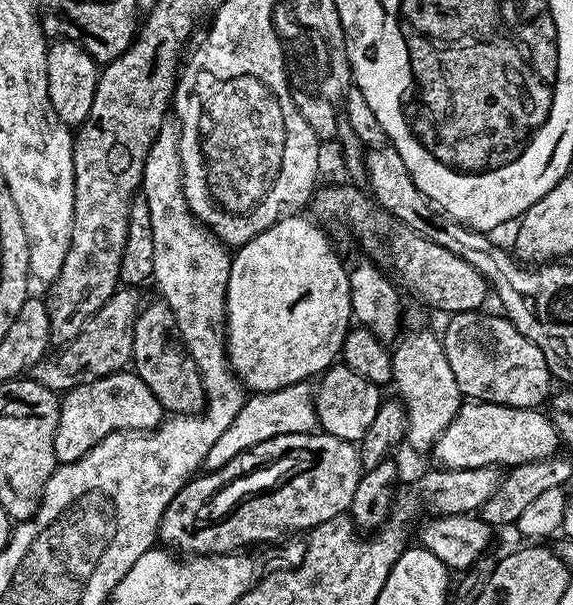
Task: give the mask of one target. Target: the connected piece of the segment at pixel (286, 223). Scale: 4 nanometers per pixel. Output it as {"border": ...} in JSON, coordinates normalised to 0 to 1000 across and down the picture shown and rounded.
{"border":[[[506,352],[405,423],[393,580],[407,618],[442,650],[485,646],[572,613],[590,598],[613,544],[609,448],[574,403],[569,377],[539,362]]]}

